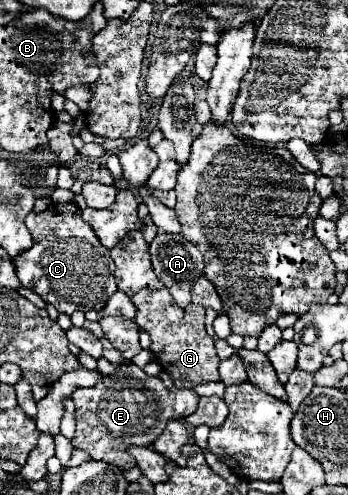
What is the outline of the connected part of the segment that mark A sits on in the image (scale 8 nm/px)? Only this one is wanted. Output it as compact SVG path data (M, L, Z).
M159 232L155 236L155 240L149 244L149 248L151 248L151 262L153 262L153 270L155 270L157 278L171 292L175 304L179 308L187 308L191 304L189 290L191 290L193 282L203 276L203 268L205 268L203 254L197 250L195 244L187 242L181 234L165 234L165 232Z

